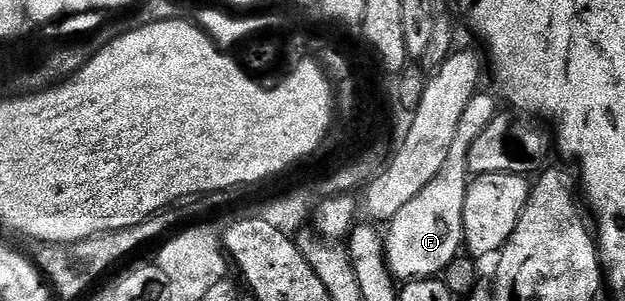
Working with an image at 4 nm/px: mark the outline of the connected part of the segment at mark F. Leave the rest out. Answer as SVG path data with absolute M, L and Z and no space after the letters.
M484 91L478 92L465 107L461 120L457 123L448 158L438 172L437 179L429 183L412 202L401 207L401 211L388 222L384 253L392 276L399 281L429 279L439 275L462 250L464 244L463 219L464 201L469 184L468 155L469 148L477 136L497 116L499 107L496 101Z

